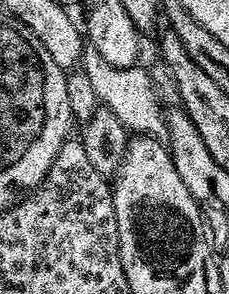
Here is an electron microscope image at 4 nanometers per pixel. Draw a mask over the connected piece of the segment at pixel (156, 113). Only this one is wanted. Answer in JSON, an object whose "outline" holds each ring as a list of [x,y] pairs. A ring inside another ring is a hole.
{"outline":[[[89,45],[83,46],[80,67],[88,75],[99,102],[115,113],[129,132],[149,135],[151,138],[165,138],[164,111],[163,108],[160,109],[161,102],[149,70],[142,69],[140,65],[133,67],[109,65],[108,61]]]}

